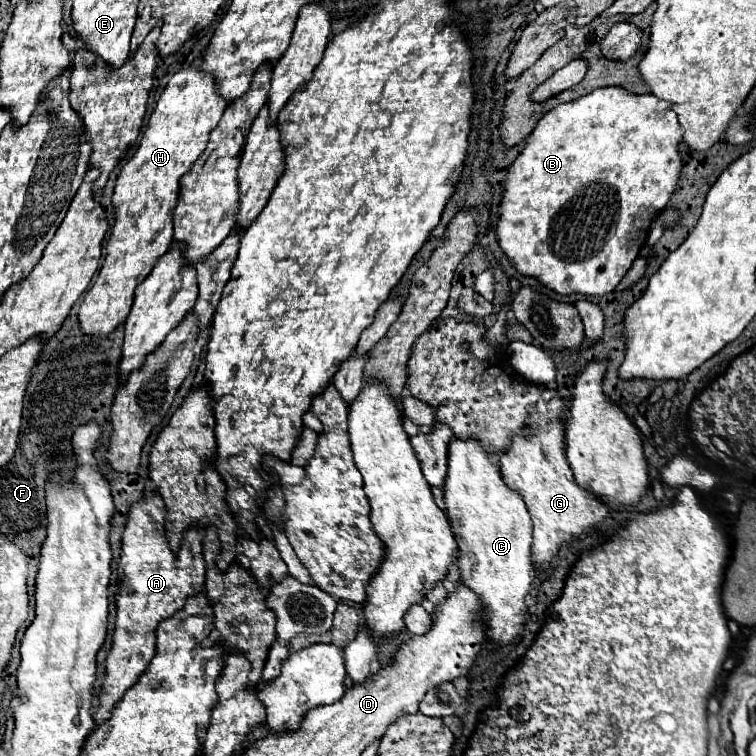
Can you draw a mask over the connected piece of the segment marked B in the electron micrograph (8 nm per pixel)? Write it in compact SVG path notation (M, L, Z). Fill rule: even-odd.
M602 87L594 89L594 93L588 93L580 99L560 103L552 111L548 111L532 131L532 135L526 139L524 151L518 155L518 159L510 165L510 171L506 175L504 183L504 199L500 205L500 221L496 227L496 235L500 241L502 251L514 261L516 269L522 275L532 275L536 277L542 285L548 289L560 293L560 295L570 295L570 293L582 293L582 295L606 295L616 289L620 279L626 275L630 269L632 261L638 257L642 245L646 243L648 229L660 215L660 211L668 205L678 179L680 171L684 167L678 145L682 141L682 127L678 125L676 113L670 109L668 101L660 101L656 95L634 95L622 87Z

